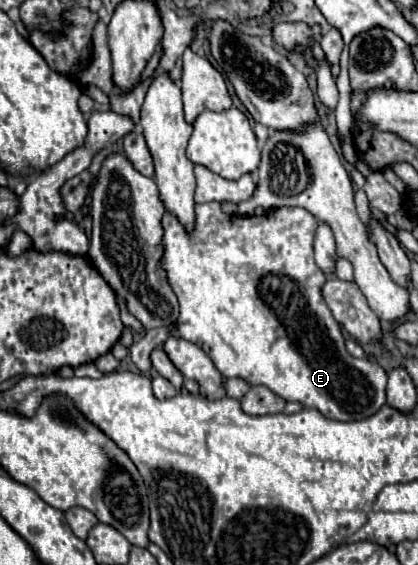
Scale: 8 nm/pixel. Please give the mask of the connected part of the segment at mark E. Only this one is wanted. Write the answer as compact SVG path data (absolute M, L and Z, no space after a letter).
M217 202L195 206L195 228L187 232L183 224L165 210L163 226L163 256L161 268L167 274L169 286L179 300L179 318L175 330L147 330L145 336L129 348L133 364L147 372L151 368L150 354L169 336L185 338L207 352L215 368L225 376L239 376L251 386L263 384L283 400L301 402L305 408L317 408L333 420L361 420L375 414L385 404L387 372L367 358L353 358L345 348L341 326L335 322L323 298L323 282L327 276L313 260L313 238L317 220L303 208L277 208L263 216L225 214Z

